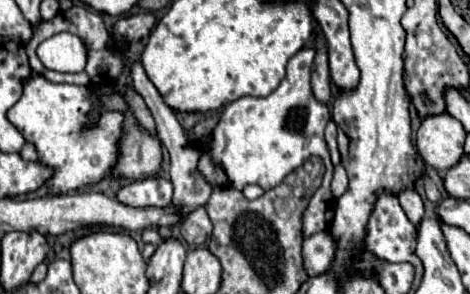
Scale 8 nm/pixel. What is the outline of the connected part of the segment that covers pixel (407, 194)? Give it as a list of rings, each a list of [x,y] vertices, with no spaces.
[[[403,189],[397,197],[399,197],[399,203],[401,203],[403,211],[411,219],[411,223],[419,225],[419,221],[423,217],[423,201],[421,201],[419,193],[415,189]]]

